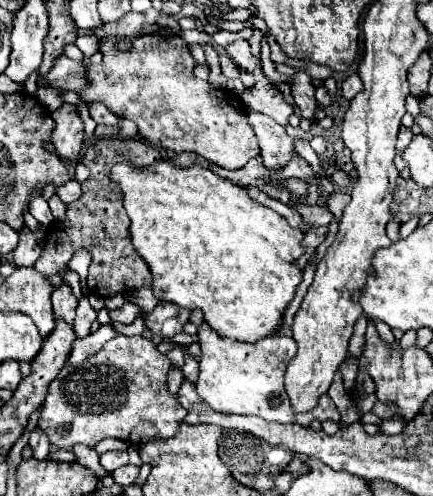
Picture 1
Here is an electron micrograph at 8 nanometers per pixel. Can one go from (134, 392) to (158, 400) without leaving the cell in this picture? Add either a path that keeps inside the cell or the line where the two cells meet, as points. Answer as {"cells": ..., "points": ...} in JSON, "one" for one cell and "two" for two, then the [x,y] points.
{"cells":"one","points":[[146,396]]}

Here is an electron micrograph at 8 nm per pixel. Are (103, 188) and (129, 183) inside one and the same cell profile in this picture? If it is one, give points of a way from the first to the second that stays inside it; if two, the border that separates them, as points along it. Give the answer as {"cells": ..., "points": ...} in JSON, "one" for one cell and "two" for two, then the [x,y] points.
{"cells":"two","points":[[123,205],[122,192],[120,191],[120,189],[118,189],[118,185],[114,185],[114,182],[110,179],[110,171],[113,167]]}

